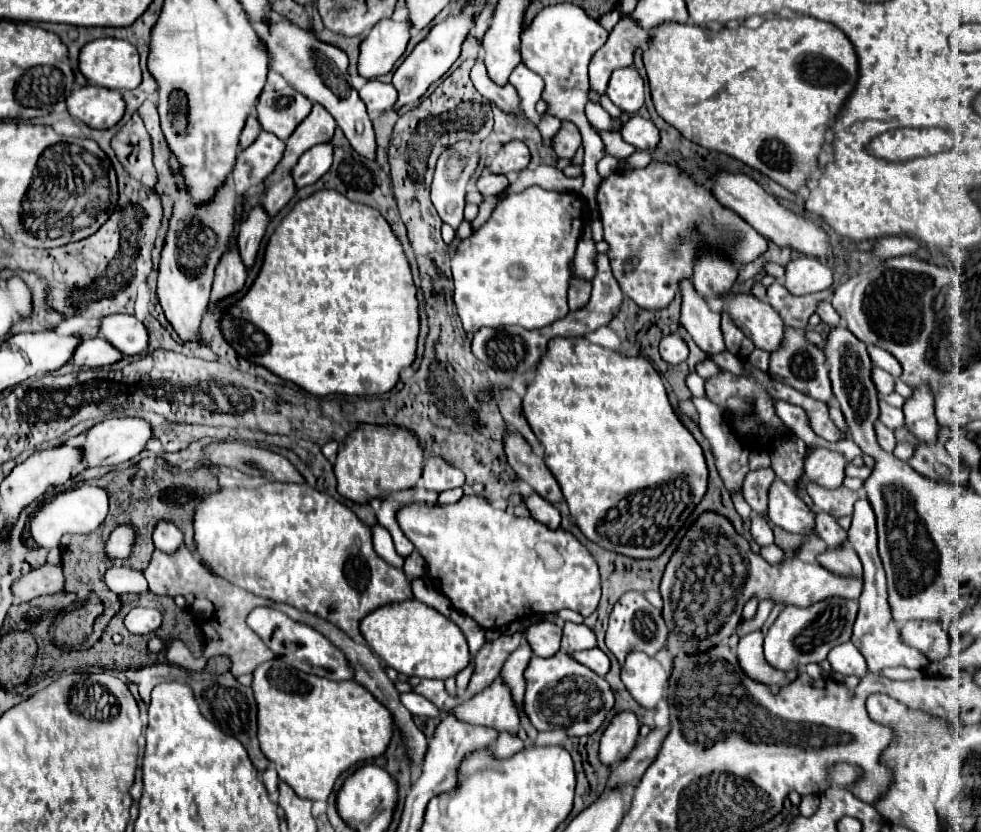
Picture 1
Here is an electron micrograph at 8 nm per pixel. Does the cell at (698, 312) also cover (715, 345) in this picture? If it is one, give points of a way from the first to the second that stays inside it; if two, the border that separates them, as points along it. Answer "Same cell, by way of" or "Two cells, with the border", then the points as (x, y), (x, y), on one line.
Same cell, by way of (711, 328)

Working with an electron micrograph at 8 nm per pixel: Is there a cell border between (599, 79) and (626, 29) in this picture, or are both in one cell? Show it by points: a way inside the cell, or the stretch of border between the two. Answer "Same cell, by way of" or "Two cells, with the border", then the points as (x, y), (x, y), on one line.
Same cell, by way of (610, 65), (610, 56)

